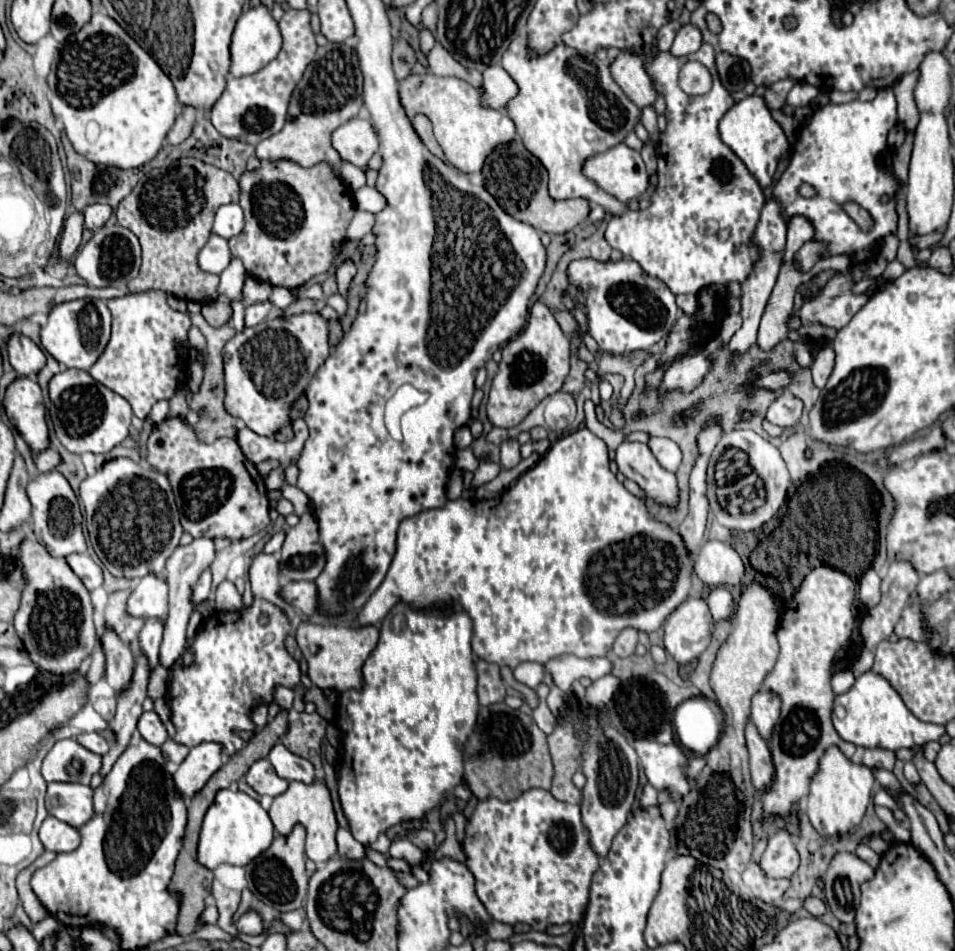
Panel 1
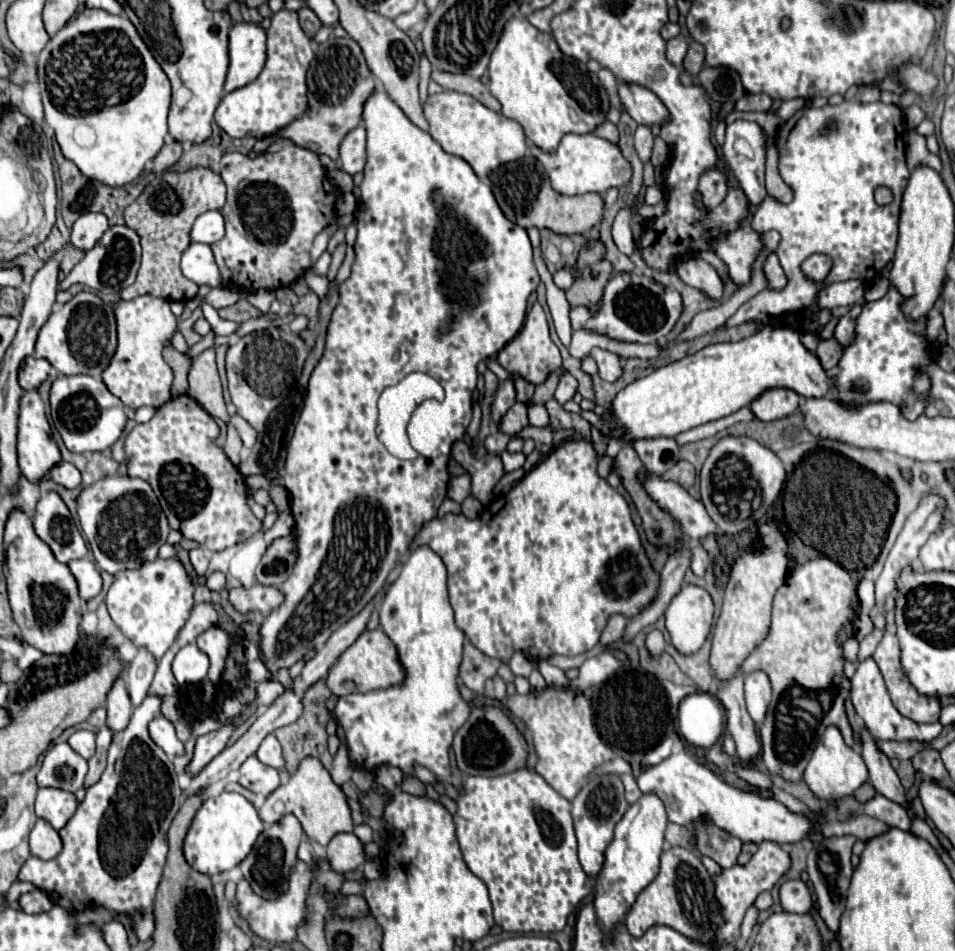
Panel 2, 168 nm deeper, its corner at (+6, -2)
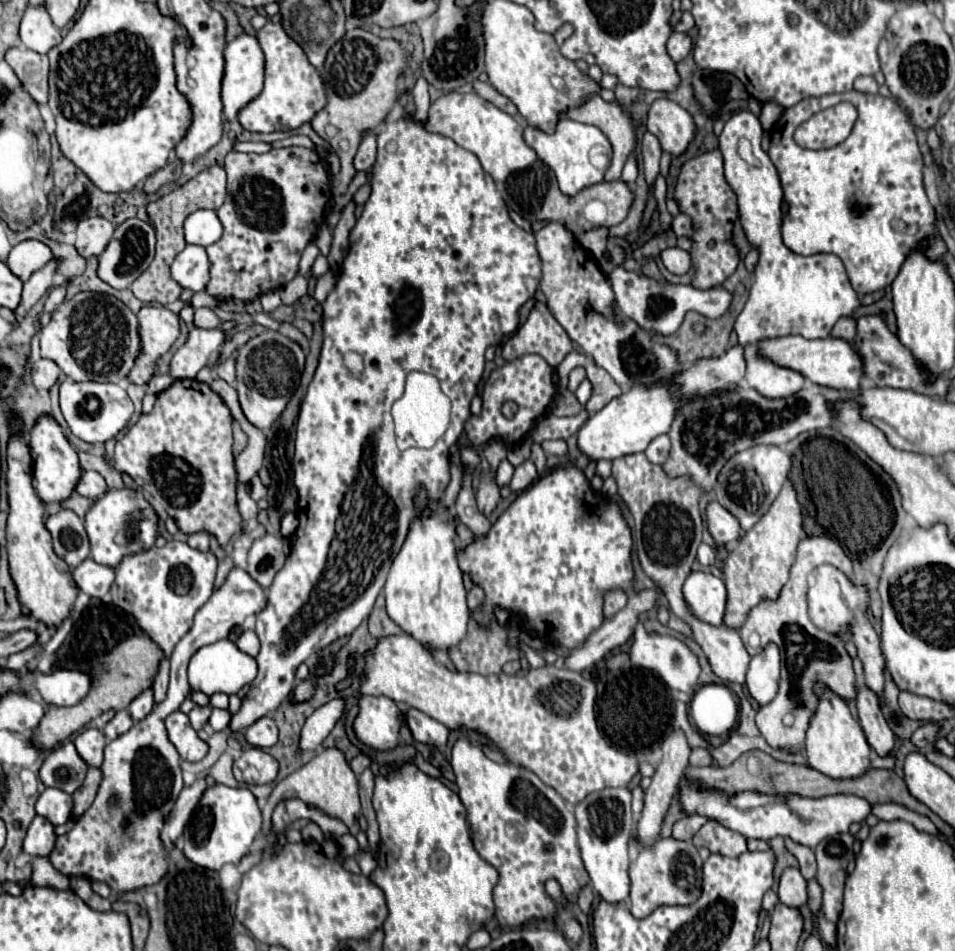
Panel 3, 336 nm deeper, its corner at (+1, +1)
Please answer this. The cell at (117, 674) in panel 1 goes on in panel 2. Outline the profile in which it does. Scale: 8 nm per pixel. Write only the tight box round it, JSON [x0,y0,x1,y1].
[106,677,132,731]

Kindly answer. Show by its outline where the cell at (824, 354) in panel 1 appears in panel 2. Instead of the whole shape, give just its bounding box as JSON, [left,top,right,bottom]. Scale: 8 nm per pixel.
[816,339,842,371]

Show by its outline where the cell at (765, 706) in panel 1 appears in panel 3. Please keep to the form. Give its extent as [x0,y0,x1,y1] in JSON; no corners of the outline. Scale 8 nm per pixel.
[747,642,781,706]

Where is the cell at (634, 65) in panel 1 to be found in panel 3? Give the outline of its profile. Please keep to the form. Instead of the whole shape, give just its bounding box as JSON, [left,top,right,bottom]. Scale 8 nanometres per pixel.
[647,98,697,158]

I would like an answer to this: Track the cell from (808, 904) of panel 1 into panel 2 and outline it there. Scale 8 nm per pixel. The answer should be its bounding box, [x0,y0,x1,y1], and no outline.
[780,879,812,913]

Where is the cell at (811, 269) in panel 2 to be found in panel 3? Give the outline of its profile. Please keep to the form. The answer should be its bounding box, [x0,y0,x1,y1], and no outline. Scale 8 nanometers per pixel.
[719,110,861,398]

